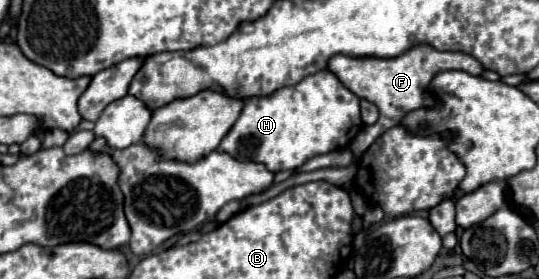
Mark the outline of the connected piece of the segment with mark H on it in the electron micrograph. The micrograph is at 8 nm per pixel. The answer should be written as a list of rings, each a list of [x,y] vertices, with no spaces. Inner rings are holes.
[[[321,70],[295,86],[275,90],[275,94],[249,98],[241,116],[221,140],[219,150],[237,160],[259,162],[271,172],[281,172],[299,168],[311,156],[347,147],[359,130],[359,98],[333,72]]]

